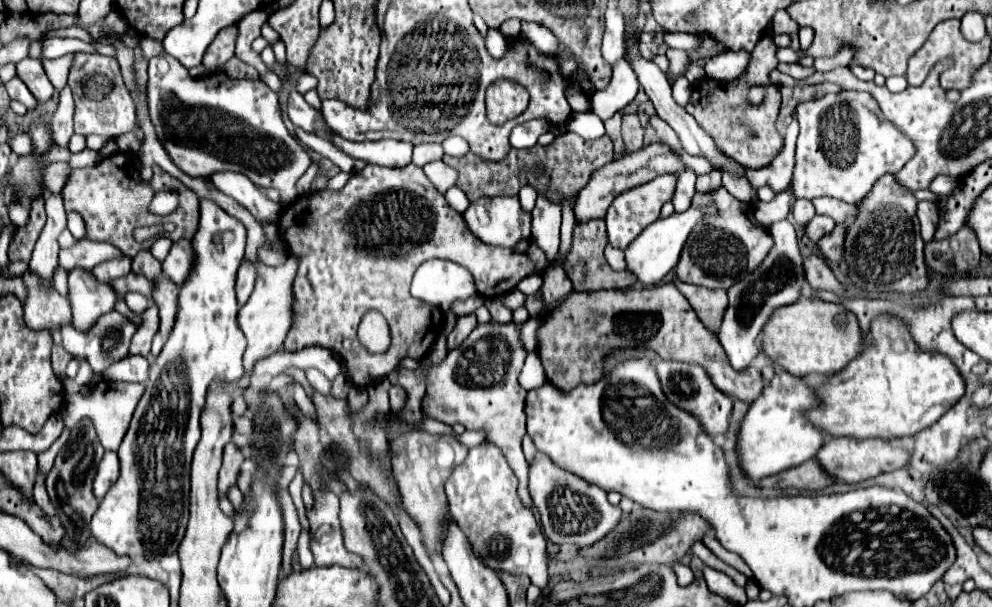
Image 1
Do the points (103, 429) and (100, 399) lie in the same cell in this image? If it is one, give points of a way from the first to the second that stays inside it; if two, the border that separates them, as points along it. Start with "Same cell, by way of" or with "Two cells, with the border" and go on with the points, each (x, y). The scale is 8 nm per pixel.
Same cell, by way of (103, 414)

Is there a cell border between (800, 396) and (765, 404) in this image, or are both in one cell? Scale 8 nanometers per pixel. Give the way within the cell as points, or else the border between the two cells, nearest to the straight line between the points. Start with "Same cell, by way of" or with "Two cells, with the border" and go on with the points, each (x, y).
Same cell, by way of (768, 403)

